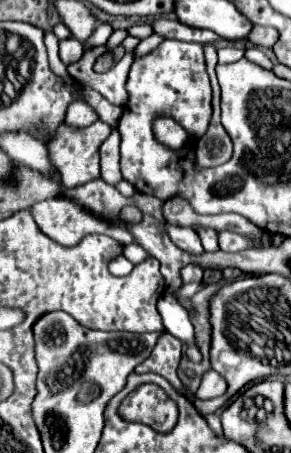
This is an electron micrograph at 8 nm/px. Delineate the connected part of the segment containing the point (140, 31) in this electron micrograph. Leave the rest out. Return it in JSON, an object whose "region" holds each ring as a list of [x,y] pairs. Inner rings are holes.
{"region":[[[144,22],[144,24],[134,24],[128,28],[130,36],[138,36],[138,38],[148,38],[150,34],[154,34],[152,30],[152,24],[150,22]]]}

